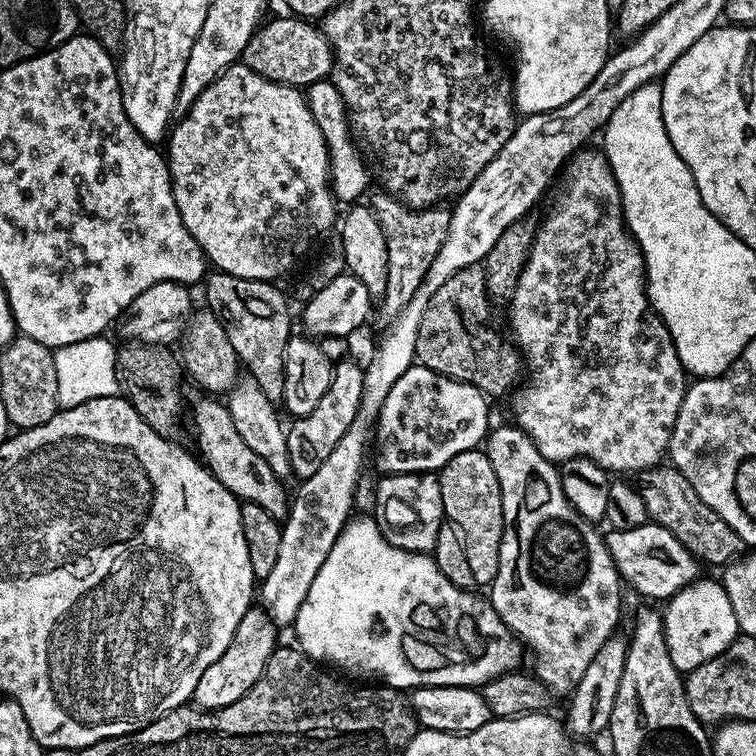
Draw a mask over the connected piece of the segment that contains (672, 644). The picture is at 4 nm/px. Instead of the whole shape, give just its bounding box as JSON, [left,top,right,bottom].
[663,578,740,674]

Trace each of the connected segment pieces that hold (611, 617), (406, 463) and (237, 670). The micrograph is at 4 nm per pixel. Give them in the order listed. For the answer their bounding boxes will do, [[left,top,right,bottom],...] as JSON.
[[486,426,622,693],[374,366,489,474],[194,606,278,708]]

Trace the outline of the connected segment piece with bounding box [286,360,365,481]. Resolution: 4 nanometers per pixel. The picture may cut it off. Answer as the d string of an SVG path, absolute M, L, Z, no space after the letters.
M344 360L335 365L332 374L332 385L326 390L322 402L310 410L310 414L293 419L287 429L288 453L290 454L290 472L301 481L310 478L310 474L318 474L318 466L326 462L326 457L338 446L342 434L354 422L354 414L358 414L358 406L362 402L362 388L364 378L363 367L358 366L352 360Z

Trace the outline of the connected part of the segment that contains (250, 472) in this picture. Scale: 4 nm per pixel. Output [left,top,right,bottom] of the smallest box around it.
[196,403,290,521]

